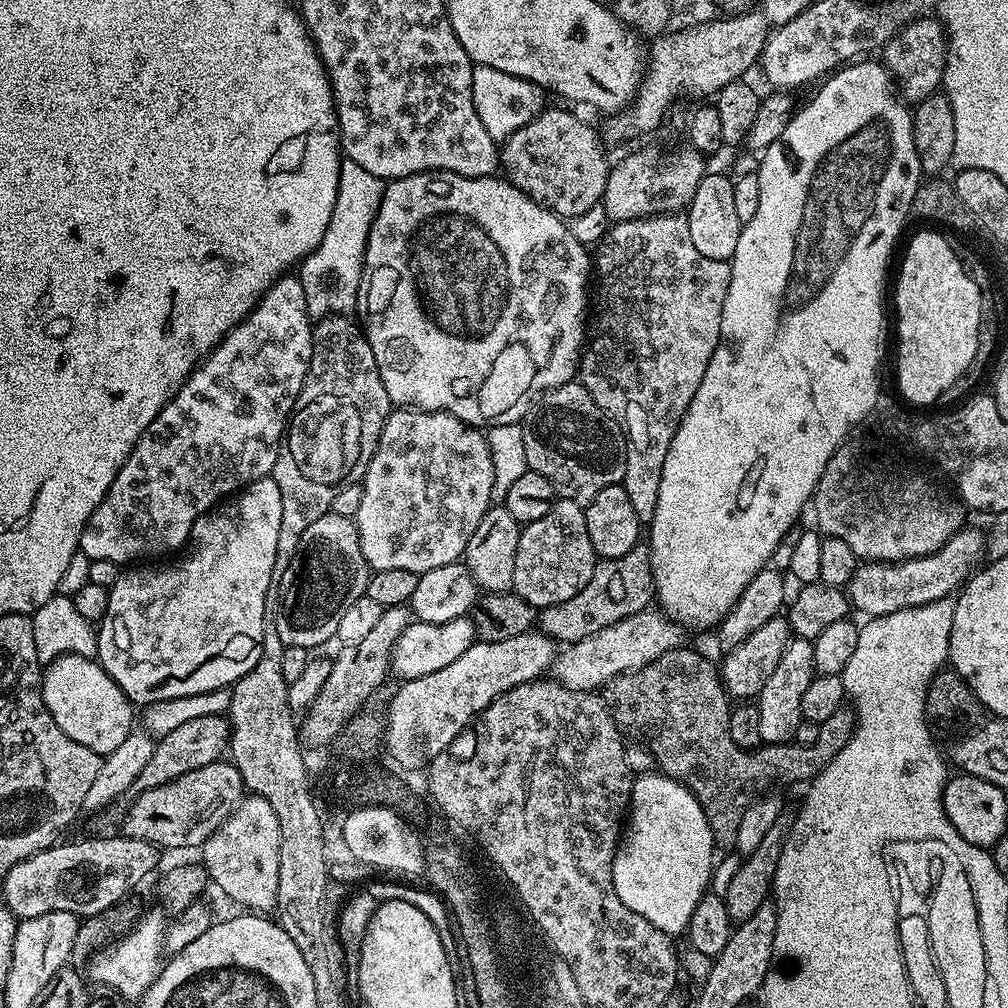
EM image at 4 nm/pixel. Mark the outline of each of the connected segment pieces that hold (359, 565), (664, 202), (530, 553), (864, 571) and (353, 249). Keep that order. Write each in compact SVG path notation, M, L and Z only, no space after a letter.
M327 512L318 522L310 522L306 534L302 534L302 542L292 555L292 561L287 572L278 577L278 592L280 588L280 617L274 620L274 626L286 646L302 646L316 650L319 644L324 644L335 637L338 622L342 622L342 613L358 598L368 591L368 580L372 577L372 569L362 552L360 532L356 521L350 516L340 516L337 512Z
M691 146L684 148L668 148L663 152L660 148L644 148L625 160L620 160L611 165L604 191L602 209L609 216L609 221L619 222L621 220L645 220L648 216L666 216L679 213L687 209L688 203L694 198L694 190L698 182L702 182L706 171L704 165L705 157L698 149Z
M557 499L552 509L538 518L538 522L530 522L520 529L520 541L514 558L512 591L537 610L549 608L558 602L566 602L566 598L574 598L574 594L578 594L582 586L590 582L597 563L598 557L586 530L584 508L577 501Z
M961 527L959 532L936 552L928 556L913 556L899 562L864 562L857 567L854 578L846 586L851 607L865 612L865 617L885 616L898 610L929 604L952 596L969 579L975 562L986 548L986 536L976 528Z
M341 159L338 194L330 214L330 226L326 226L326 234L322 234L320 245L304 257L298 268L302 290L306 290L309 317L351 313L351 308L361 299L366 242L384 198L385 187L385 181L370 174L370 170L362 170L358 162Z

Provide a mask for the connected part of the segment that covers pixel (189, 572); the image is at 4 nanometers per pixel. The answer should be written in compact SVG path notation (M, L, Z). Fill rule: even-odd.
M264 476L260 480L255 480L254 483L248 484L246 487L241 488L239 492L235 493L231 498L225 499L223 502L216 505L214 508L208 509L203 516L199 516L194 522L192 527L192 535L190 537L191 547L196 547L193 550L192 556L188 556L185 560L180 560L177 564L168 564L165 568L144 568L148 566L136 566L131 570L121 571L120 577L112 583L111 588L108 589L108 613L104 615L104 619L99 621L98 631L96 634L96 656L98 662L106 670L106 674L110 674L110 678L114 678L114 682L118 682L120 689L126 694L126 698L131 700L133 705L147 706L154 702L162 702L163 700L169 700L170 698L186 698L190 694L206 694L207 692L216 692L219 688L228 688L236 683L237 680L242 679L247 672L254 670L254 662L258 662L258 658L262 654L264 649L264 629L266 627L266 621L264 621L264 595L268 591L273 591L274 577L272 571L274 570L274 562L276 561L276 555L278 554L278 530L282 526L282 493L278 490L278 482L274 482L271 476Z

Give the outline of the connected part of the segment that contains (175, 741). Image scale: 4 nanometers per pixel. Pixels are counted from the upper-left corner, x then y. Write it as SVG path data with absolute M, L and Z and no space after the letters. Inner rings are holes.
M224 714L194 718L191 722L178 726L178 730L170 730L170 734L161 736L155 741L154 754L150 762L146 762L146 770L142 770L142 774L134 778L132 792L139 794L154 786L162 786L182 774L190 774L190 770L198 770L198 766L210 766L229 751L233 735L233 725Z

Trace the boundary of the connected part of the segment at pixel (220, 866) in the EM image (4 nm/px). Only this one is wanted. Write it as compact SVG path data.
M248 794L241 799L232 813L226 817L210 834L210 838L202 845L202 863L208 871L209 881L217 884L236 904L241 904L244 910L270 910L276 908L278 898L278 868L279 868L279 842L281 831L279 818L264 796Z

